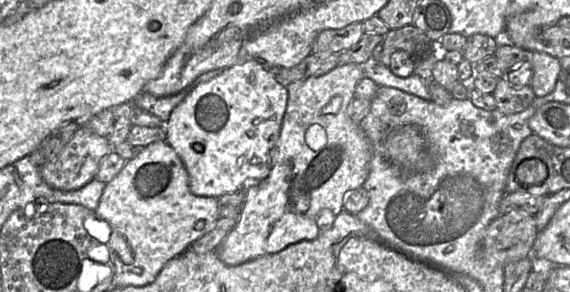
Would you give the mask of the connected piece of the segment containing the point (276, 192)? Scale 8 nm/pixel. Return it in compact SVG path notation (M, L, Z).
M363 64L340 65L326 75L308 78L304 81L294 82L286 86L288 103L284 114L280 136L273 150L273 168L269 176L259 182L249 182L245 187L245 200L242 204L236 225L229 231L221 245L214 252L219 259L228 266L237 266L264 256L276 254L285 248L301 241L312 241L321 232L327 231L333 225L336 216L344 211L344 199L350 191L363 186L368 177L372 157L372 145L360 125L355 124L348 115L348 106L355 97L355 87L364 78Z

